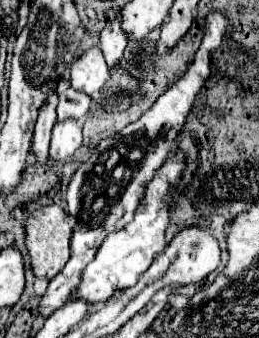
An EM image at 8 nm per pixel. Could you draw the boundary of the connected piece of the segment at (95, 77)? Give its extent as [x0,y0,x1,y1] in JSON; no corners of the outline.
[71,47,109,97]

